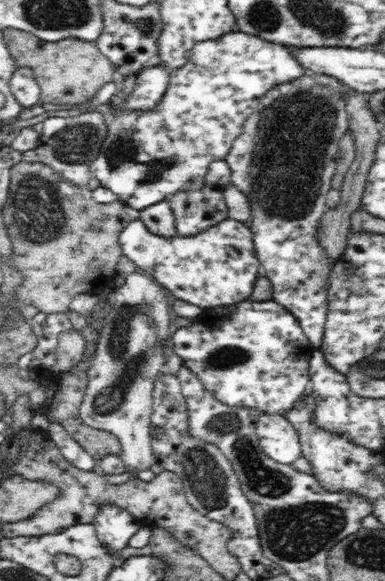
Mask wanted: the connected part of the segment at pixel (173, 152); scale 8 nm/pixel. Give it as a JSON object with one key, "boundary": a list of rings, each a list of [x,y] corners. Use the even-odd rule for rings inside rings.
{"boundary":[[[233,30],[211,41],[196,44],[187,64],[171,71],[169,87],[161,105],[151,112],[117,112],[107,122],[108,132],[96,158],[91,162],[92,177],[111,190],[119,200],[133,209],[145,209],[159,203],[175,191],[199,189],[209,165],[225,160],[243,124],[256,111],[259,101],[271,89],[305,74],[305,66],[297,62],[290,47]]]}

